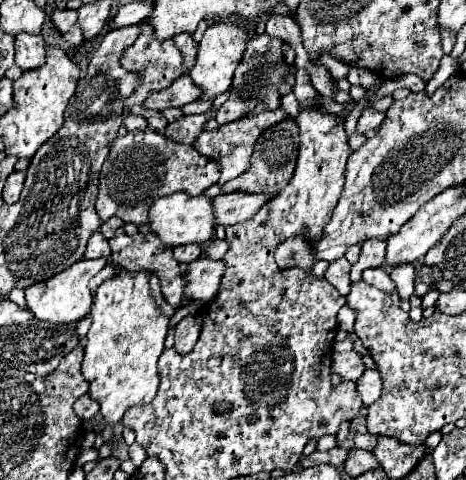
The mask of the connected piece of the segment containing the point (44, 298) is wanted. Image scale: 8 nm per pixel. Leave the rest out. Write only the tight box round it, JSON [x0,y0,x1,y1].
[25,258,107,322]

